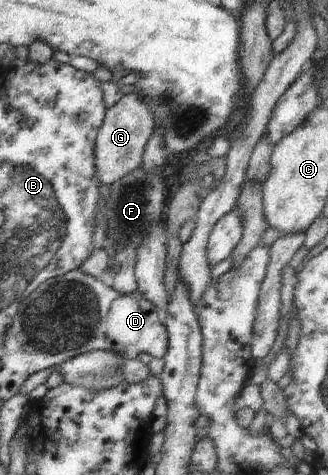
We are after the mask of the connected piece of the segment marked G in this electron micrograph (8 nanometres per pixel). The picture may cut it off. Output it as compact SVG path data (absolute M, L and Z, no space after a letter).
M135 92L125 93L113 107L107 108L105 119L96 139L95 181L101 185L110 185L139 168L142 165L146 143L156 125L155 121L150 107Z

